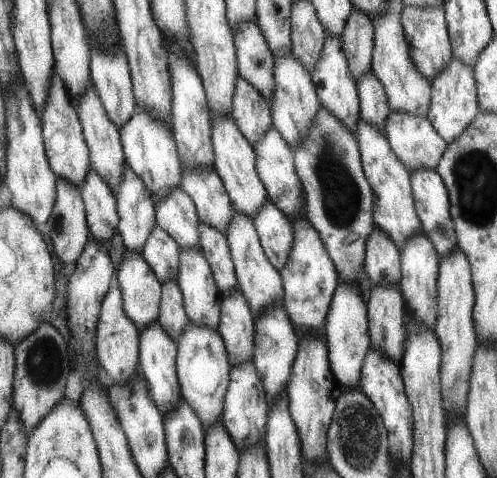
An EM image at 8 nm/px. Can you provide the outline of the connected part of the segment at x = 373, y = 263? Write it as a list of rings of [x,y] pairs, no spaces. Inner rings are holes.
[[[373,225],[371,234],[365,242],[365,258],[363,258],[363,270],[373,286],[401,280],[401,266],[399,252],[395,244],[379,230],[379,226]]]

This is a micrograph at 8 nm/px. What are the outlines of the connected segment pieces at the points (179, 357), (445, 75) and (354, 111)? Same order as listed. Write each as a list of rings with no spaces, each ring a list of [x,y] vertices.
[[[187,321],[179,340],[177,340],[176,357],[174,358],[179,392],[187,406],[197,414],[201,428],[221,422],[223,396],[229,384],[230,364],[223,345],[223,340],[216,330],[209,326],[197,326]]]
[[[451,57],[447,66],[430,82],[430,105],[427,111],[427,122],[433,126],[439,138],[445,144],[453,142],[479,112],[479,101],[475,88],[473,68]]]
[[[329,36],[323,41],[319,62],[315,62],[315,68],[311,68],[311,82],[315,85],[315,94],[318,101],[349,130],[349,134],[355,138],[355,124],[358,119],[359,99],[356,93],[356,82],[349,74],[347,59],[341,48],[341,39]]]

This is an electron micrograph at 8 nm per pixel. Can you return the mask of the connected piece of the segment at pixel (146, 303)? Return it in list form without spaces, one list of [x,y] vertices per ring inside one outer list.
[[[125,249],[114,272],[114,279],[121,291],[123,312],[137,326],[137,330],[143,330],[155,322],[161,286],[141,254]]]

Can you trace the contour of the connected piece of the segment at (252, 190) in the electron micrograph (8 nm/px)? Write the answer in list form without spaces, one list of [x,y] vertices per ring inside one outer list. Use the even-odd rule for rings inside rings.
[[[231,116],[210,118],[210,126],[215,174],[223,182],[223,188],[231,201],[232,209],[253,220],[253,217],[261,210],[261,206],[264,205],[268,197],[255,170],[255,154],[253,154],[252,146],[246,138],[243,138],[243,134],[237,128],[237,124],[231,120]]]

